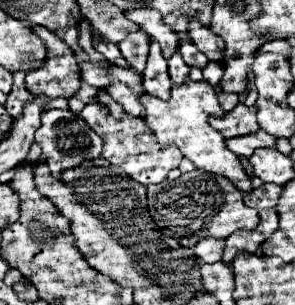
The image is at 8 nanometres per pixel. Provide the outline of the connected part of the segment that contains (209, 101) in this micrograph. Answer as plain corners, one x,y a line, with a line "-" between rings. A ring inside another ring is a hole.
185,79
181,85
173,85
169,101
161,101
153,95
143,93
141,95
141,105
145,107
143,121
155,133
157,141
161,141
163,145
177,145
181,149
181,153
187,159
191,159
197,169
203,169
203,171
209,171
209,173
215,173
215,175
223,175
223,177
231,179
237,189
251,191
251,179
245,175
245,171
239,163
239,157
233,155
225,147
223,135
207,123
209,115
221,117
223,109
219,107
215,89
205,79
203,81

